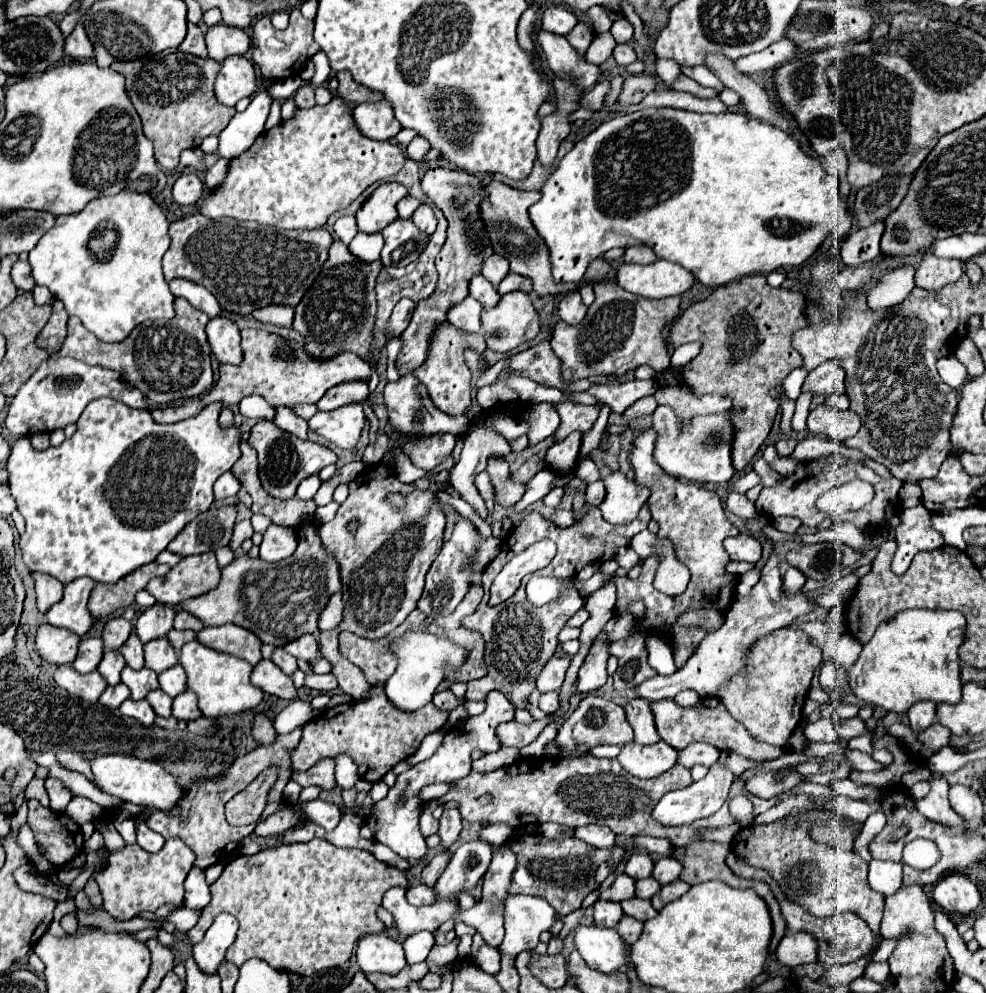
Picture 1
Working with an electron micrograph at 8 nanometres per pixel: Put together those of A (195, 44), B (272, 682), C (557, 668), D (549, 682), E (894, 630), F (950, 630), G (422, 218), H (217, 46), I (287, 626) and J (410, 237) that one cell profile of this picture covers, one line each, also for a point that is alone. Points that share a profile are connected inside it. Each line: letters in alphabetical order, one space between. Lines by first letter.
A
B
C D
E F
G
H
I
J

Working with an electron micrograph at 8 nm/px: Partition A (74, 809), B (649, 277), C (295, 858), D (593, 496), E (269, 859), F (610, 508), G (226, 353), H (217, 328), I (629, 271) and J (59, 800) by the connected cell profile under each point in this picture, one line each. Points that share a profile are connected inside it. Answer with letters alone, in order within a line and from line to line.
A
B I
C E
D
F
G H
J

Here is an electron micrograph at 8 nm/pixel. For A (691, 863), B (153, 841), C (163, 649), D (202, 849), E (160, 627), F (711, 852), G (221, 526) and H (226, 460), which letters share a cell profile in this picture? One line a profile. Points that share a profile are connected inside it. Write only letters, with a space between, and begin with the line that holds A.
A F
B
C
D
E
G
H

